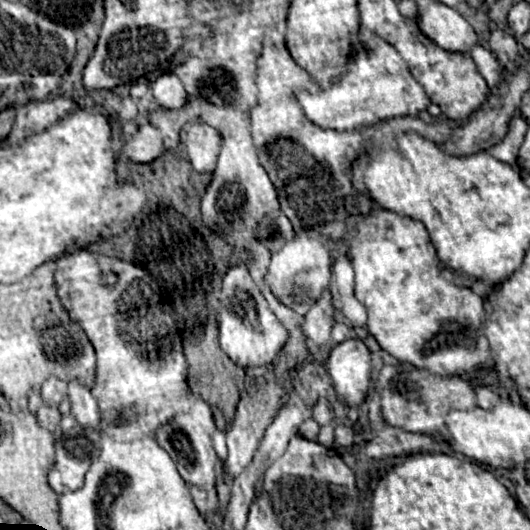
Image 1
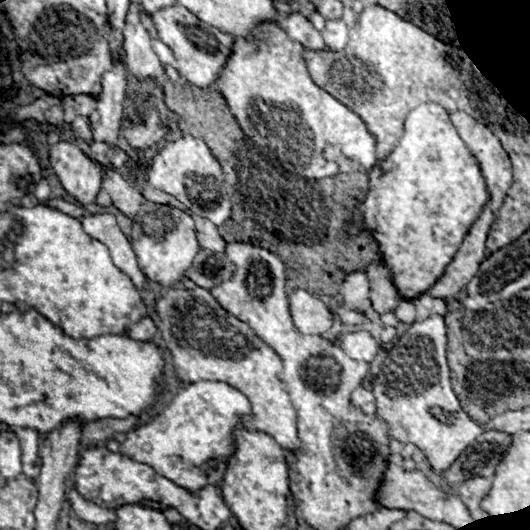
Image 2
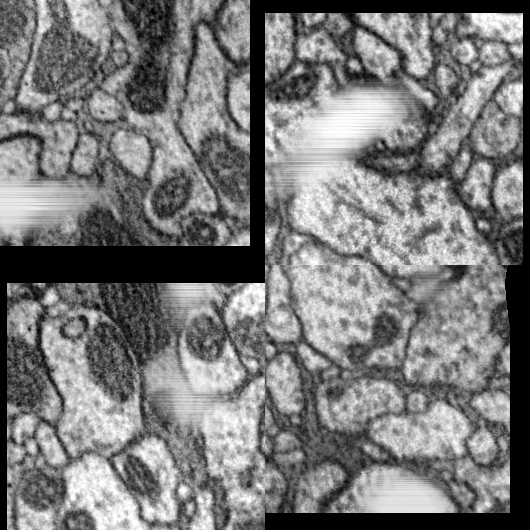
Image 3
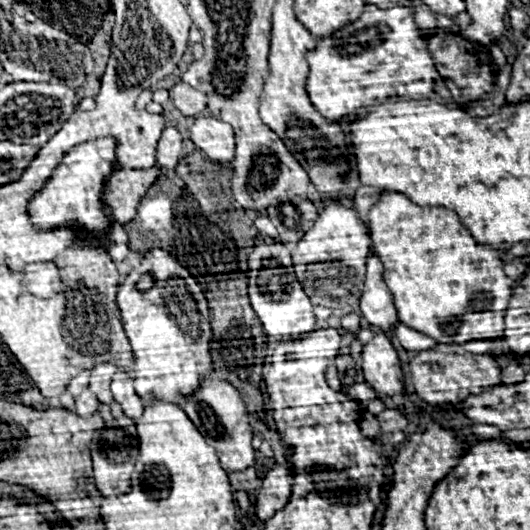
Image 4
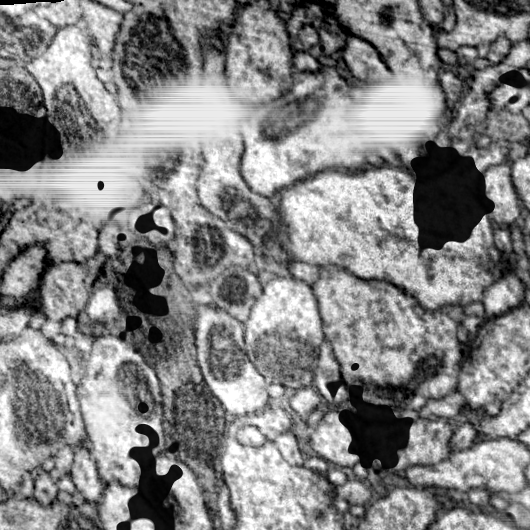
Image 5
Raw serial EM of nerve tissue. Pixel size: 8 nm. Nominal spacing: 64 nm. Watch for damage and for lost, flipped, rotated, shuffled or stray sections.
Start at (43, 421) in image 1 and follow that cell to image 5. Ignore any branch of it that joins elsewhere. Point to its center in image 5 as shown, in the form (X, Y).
(46, 491)

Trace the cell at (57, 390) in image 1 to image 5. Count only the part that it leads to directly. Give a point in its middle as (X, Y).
(64, 459)

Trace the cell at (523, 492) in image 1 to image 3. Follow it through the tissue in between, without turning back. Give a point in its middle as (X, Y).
(463, 496)

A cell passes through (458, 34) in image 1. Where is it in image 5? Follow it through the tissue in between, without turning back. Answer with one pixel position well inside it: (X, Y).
(364, 61)

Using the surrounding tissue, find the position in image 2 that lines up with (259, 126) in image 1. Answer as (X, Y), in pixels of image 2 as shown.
(263, 356)

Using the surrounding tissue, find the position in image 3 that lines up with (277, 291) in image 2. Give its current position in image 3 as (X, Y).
(157, 188)

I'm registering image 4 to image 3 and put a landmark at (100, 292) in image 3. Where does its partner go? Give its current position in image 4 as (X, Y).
(169, 246)

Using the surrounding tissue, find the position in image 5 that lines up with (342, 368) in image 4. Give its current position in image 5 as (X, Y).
(300, 444)

